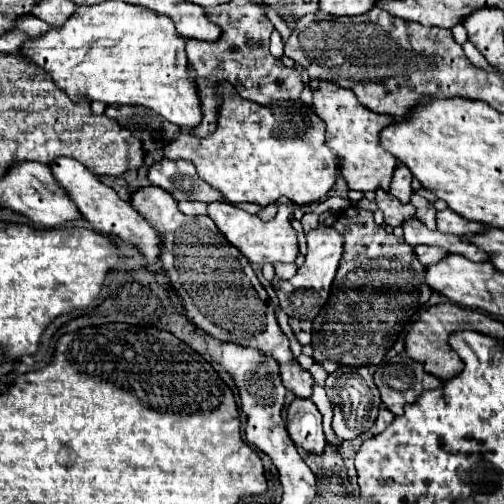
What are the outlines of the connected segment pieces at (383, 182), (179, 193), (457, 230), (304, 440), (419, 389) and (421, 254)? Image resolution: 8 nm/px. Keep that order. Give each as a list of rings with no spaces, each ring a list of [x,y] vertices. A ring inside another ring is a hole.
[[[310,80],[310,88],[314,94],[312,108],[314,108],[316,116],[326,124],[326,146],[332,148],[336,152],[336,156],[340,158],[338,170],[340,170],[340,176],[346,180],[348,188],[360,190],[360,192],[368,192],[368,190],[376,190],[376,188],[388,190],[392,172],[394,172],[398,160],[378,146],[378,134],[384,126],[392,124],[394,118],[386,116],[386,114],[370,112],[356,100],[352,90],[340,88],[334,82]]]
[[[162,158],[162,160],[156,160],[150,170],[148,170],[148,180],[154,184],[154,186],[160,186],[162,190],[170,192],[176,200],[200,200],[200,202],[214,202],[214,200],[222,200],[218,198],[218,192],[210,186],[206,186],[206,182],[202,182],[194,170],[194,164],[192,162],[186,162],[186,160],[168,160],[168,158]]]
[[[450,208],[440,210],[440,212],[436,214],[436,224],[438,224],[438,232],[456,234],[456,236],[476,234],[476,232],[480,232],[480,230],[484,228],[484,226],[480,226],[480,222],[466,220],[466,218],[462,218],[460,214],[456,214],[456,212],[450,210]]]
[[[296,398],[286,408],[286,430],[292,442],[306,452],[324,452],[326,440],[322,430],[322,414],[310,398]]]
[[[406,354],[380,362],[374,372],[374,382],[384,406],[396,416],[402,414],[404,404],[416,402],[424,390],[434,390],[442,384],[440,378],[426,374],[422,364],[410,360]]]
[[[414,246],[414,252],[416,252],[416,258],[424,266],[430,266],[430,264],[442,260],[442,256],[446,256],[446,250],[436,248],[436,246]]]

